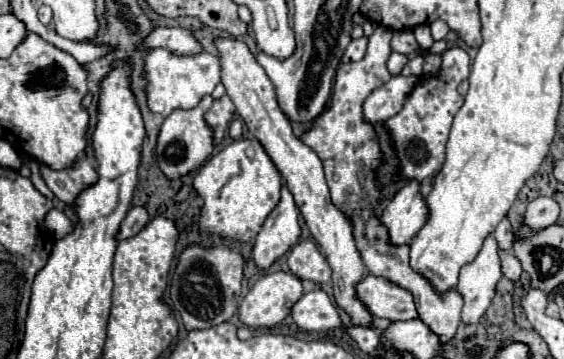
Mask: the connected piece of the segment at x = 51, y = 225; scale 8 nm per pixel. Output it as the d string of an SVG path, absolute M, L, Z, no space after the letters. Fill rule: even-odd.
M53 209L53 211L47 213L47 217L45 217L45 227L47 227L49 231L53 231L53 235L55 235L57 239L61 239L61 237L65 237L67 233L73 231L71 221L65 217L65 213L61 213L61 211L57 211L57 209Z

